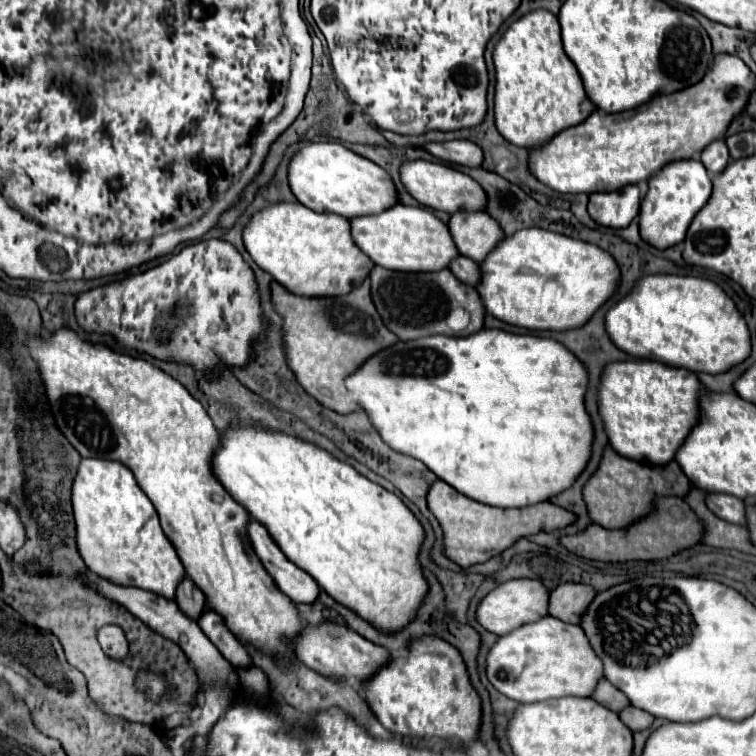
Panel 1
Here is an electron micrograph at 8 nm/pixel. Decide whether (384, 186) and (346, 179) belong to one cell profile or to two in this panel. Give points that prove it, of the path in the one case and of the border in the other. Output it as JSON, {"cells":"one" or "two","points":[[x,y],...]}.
{"cells":"one","points":[[365,177]]}

